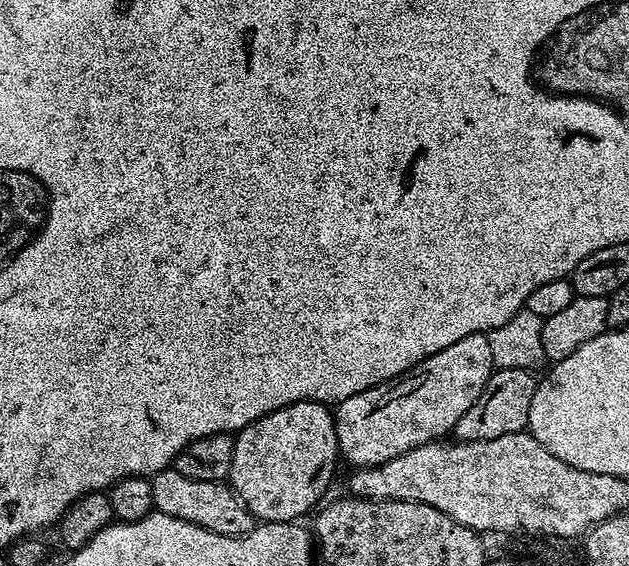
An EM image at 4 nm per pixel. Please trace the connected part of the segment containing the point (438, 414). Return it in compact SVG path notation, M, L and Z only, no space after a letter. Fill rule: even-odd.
M483 333L463 335L459 343L443 347L443 351L423 359L401 376L379 383L367 391L359 391L351 395L351 399L336 402L333 422L340 456L344 460L346 457L357 469L373 469L429 441L442 440L446 435L452 434L459 419L463 419L463 415L470 409L471 403L479 399L483 387L487 387L487 379L494 372L488 336Z

